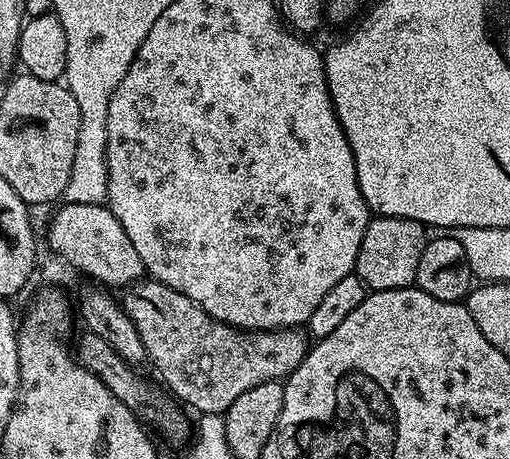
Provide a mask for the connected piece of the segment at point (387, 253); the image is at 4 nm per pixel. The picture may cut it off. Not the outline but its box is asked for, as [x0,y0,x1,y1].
[355,217,427,291]

